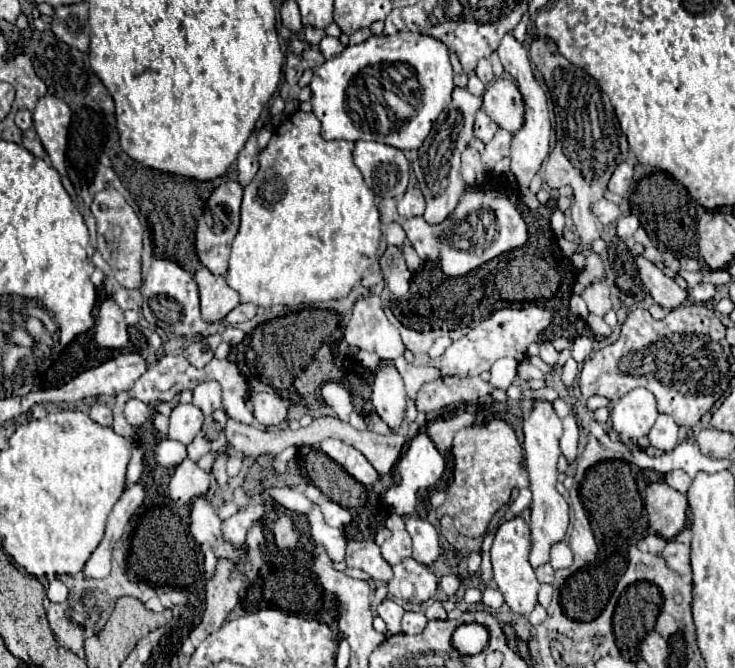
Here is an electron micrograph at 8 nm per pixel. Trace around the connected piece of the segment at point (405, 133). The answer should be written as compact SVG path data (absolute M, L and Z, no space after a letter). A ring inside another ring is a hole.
M403 32L401 36L389 36L397 38L393 44L383 44L385 36L371 36L369 40L357 44L357 46L347 46L339 56L329 58L323 66L319 66L313 72L313 80L309 84L311 88L311 106L313 114L321 120L321 136L325 140L375 140L383 142L389 146L395 146L399 150L417 150L427 134L433 128L433 122L441 114L441 110L451 102L451 92L453 92L453 70L449 62L449 52L447 46L431 36L423 36L419 32ZM385 88L391 88L397 98L409 104L407 112L395 114L391 106L387 104L383 92Z

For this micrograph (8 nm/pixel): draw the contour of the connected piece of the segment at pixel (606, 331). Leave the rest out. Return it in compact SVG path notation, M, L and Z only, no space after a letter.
M589 314L589 316L587 316L587 324L589 324L589 328L591 328L597 336L609 336L609 334L611 334L611 328L605 324L605 320L603 320L601 316Z

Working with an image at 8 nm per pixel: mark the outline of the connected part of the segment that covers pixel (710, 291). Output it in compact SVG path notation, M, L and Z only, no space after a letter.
M699 282L695 288L693 288L693 292L691 292L691 298L695 300L695 302L707 302L707 300L711 300L715 296L715 286L713 284L707 284L707 282Z

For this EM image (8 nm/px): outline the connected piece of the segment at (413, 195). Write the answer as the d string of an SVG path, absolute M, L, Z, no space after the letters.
M411 188L405 192L403 200L397 204L399 214L403 218L413 218L413 216L421 216L425 212L425 200L419 188Z

